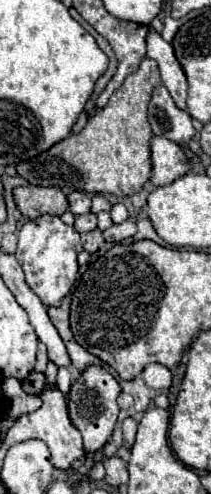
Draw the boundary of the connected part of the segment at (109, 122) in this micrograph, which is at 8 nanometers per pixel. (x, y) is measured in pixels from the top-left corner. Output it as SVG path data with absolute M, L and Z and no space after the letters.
M144 57L138 71L128 75L122 87L112 93L108 105L96 111L96 115L88 119L86 127L78 135L68 135L64 141L56 143L52 149L40 153L38 157L18 163L18 175L28 179L32 185L58 187L64 193L86 191L126 197L140 191L140 187L144 187L152 175L152 129L148 123L148 103L152 91L158 85L158 65L154 59Z

